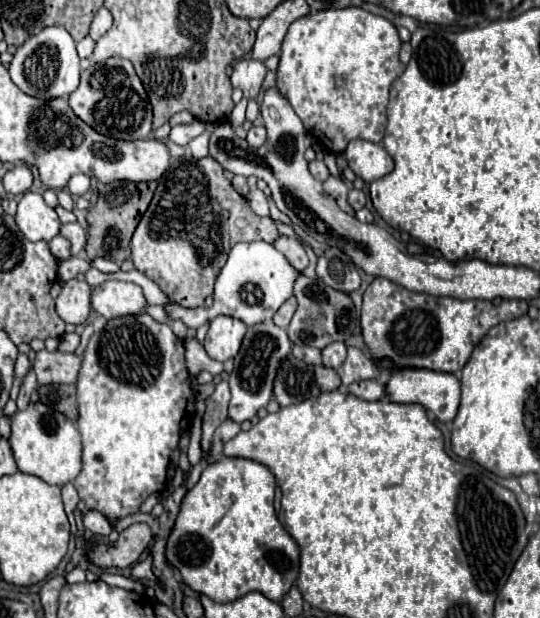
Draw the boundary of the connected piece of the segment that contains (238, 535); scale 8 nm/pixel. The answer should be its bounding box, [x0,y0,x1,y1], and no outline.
[166,456,300,602]

